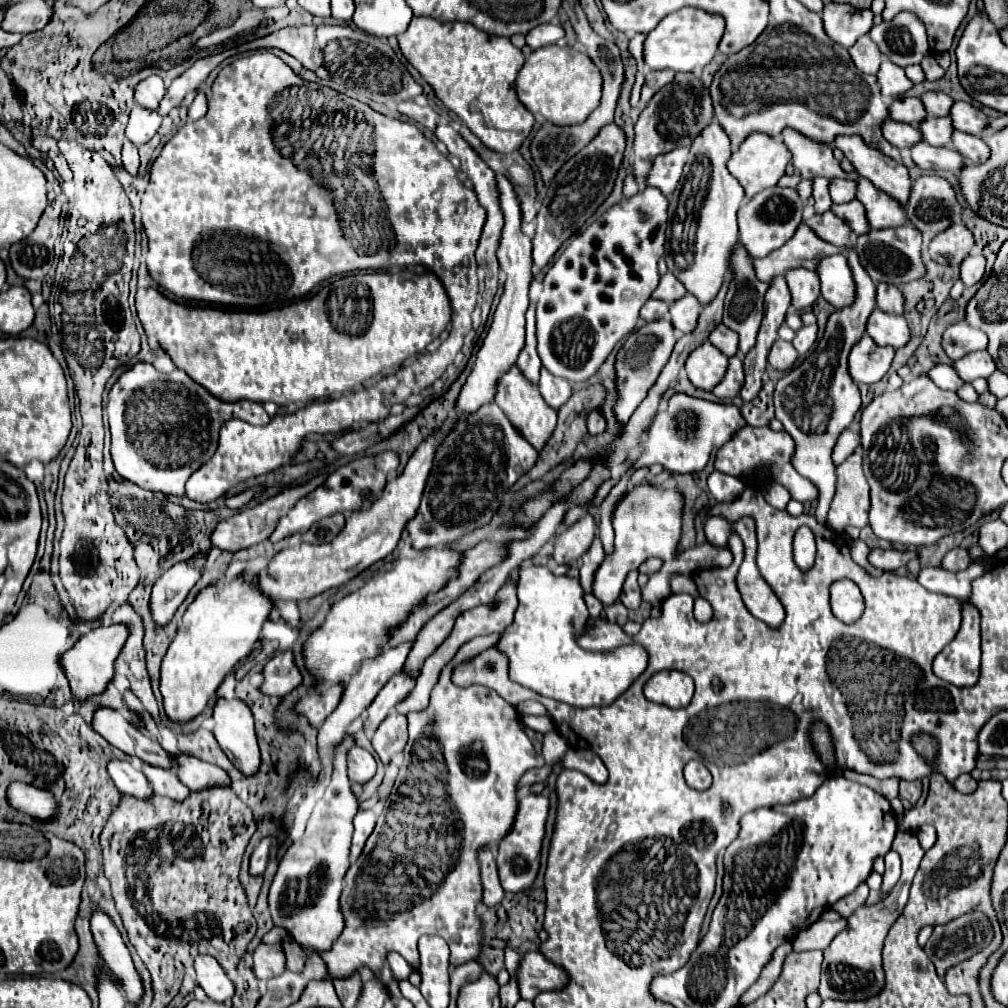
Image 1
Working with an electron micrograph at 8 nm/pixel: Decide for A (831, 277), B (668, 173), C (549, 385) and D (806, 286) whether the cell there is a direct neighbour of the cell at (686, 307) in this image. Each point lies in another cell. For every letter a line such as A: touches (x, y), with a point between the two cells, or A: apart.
A: apart
B: apart
C: apart
D: apart

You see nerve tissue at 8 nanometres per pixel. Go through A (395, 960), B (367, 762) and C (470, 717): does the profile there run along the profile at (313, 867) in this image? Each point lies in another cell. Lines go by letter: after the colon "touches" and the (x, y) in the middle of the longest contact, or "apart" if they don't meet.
A: apart
B: touches (346, 765)
C: touches (340, 910)

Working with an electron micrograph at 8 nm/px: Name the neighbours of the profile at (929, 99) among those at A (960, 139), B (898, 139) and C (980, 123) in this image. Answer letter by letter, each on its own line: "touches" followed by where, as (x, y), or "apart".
A: apart
B: apart
C: touches (951, 108)

